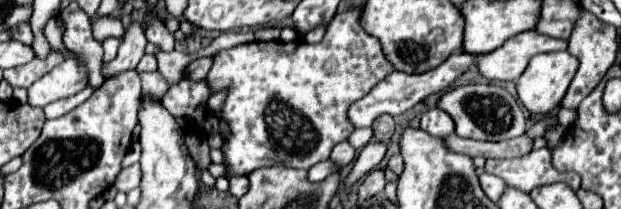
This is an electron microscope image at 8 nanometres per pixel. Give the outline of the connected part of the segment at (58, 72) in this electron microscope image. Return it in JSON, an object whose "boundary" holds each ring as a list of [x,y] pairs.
{"boundary":[[[65,59],[61,65],[57,65],[51,73],[43,75],[39,81],[35,81],[27,93],[29,93],[29,105],[33,107],[45,107],[53,101],[71,97],[87,87],[87,75],[83,69],[79,69],[77,61]]]}

